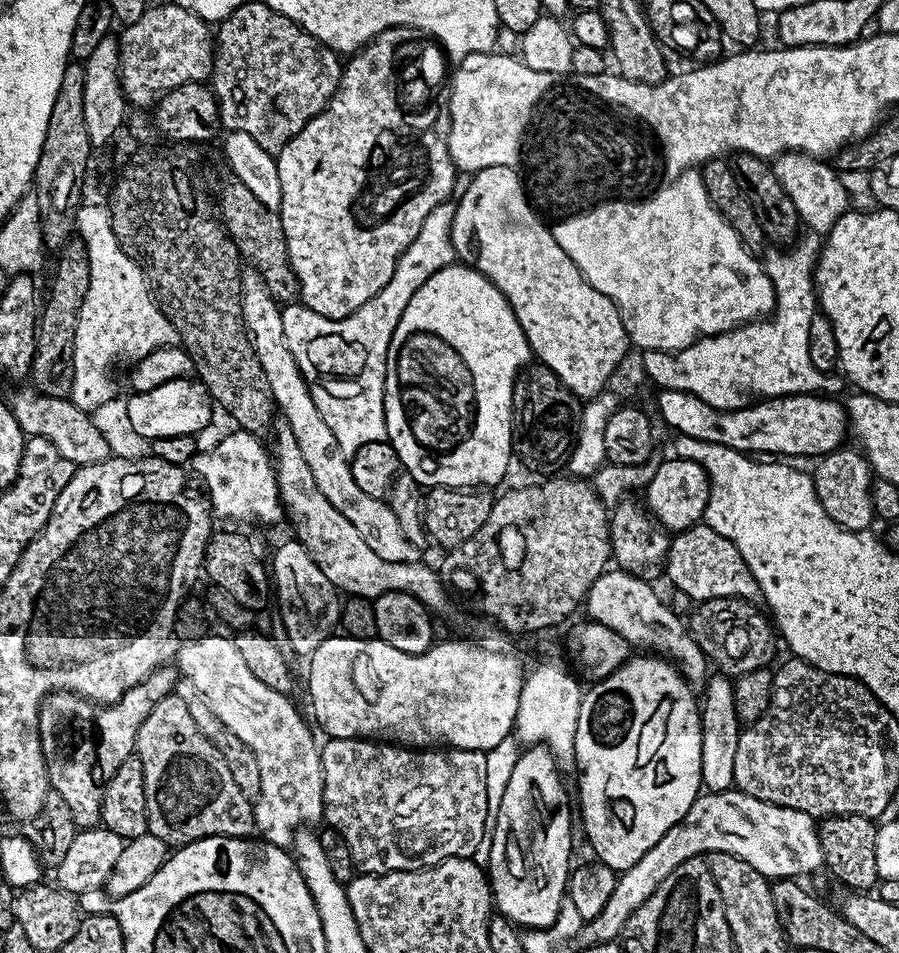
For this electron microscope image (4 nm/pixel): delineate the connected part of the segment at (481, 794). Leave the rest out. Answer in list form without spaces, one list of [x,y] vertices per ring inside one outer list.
[[[372,738],[359,740],[323,741],[320,748],[320,761],[324,771],[324,814],[327,827],[338,830],[342,838],[346,838],[346,846],[350,846],[350,854],[354,854],[357,869],[364,874],[381,872],[413,872],[419,868],[432,868],[450,858],[472,858],[482,841],[487,816],[490,813],[490,801],[486,794],[486,758],[483,752],[471,752],[454,748],[451,750],[413,750],[407,746],[397,746],[391,742],[377,742]]]

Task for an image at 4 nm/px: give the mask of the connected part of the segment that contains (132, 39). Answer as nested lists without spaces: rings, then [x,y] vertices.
[[[174,2],[160,4],[157,8],[155,5],[149,7],[148,11],[142,14],[142,18],[138,18],[138,22],[127,25],[123,31],[124,37],[121,35],[118,40],[120,46],[120,86],[124,90],[125,97],[133,105],[148,103],[151,105],[154,96],[148,92],[163,94],[183,84],[204,82],[211,77],[214,59],[214,32],[209,21],[196,15],[195,12],[186,10]]]

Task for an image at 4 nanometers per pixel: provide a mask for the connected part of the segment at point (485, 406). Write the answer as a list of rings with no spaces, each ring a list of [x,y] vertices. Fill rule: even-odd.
[[[453,262],[453,264],[451,264],[451,265],[450,265],[450,266],[446,266],[446,267],[445,267],[445,268],[443,268],[443,269],[442,269],[442,270],[438,270],[438,274],[434,274],[434,275],[433,275],[433,276],[431,276],[431,277],[430,277],[430,278],[426,278],[426,283],[424,283],[424,284],[423,284],[423,285],[422,285],[422,286],[418,286],[418,294],[414,294],[414,298],[410,298],[410,306],[406,306],[406,310],[402,310],[402,318],[398,318],[398,326],[397,326],[397,327],[396,327],[396,329],[395,329],[395,330],[394,330],[394,334],[393,334],[393,335],[392,335],[392,341],[391,341],[391,342],[390,342],[390,346],[389,346],[389,347],[388,347],[388,373],[387,373],[387,374],[386,374],[386,378],[385,378],[385,379],[384,379],[384,417],[385,417],[385,418],[386,418],[386,430],[387,430],[387,431],[388,431],[388,439],[387,439],[387,441],[388,441],[388,443],[389,443],[389,444],[391,444],[391,445],[392,445],[392,449],[394,449],[394,451],[396,451],[396,453],[397,453],[397,454],[398,454],[398,458],[399,458],[399,459],[400,459],[400,467],[401,467],[401,469],[403,469],[403,471],[405,471],[405,472],[409,472],[409,474],[410,474],[410,475],[412,475],[412,476],[413,476],[413,478],[415,478],[415,479],[416,479],[416,480],[417,480],[417,482],[418,482],[418,483],[419,483],[419,484],[420,484],[420,485],[421,485],[421,486],[423,486],[423,487],[424,487],[424,488],[425,488],[425,489],[429,489],[429,488],[434,488],[434,487],[437,487],[437,486],[439,486],[439,487],[442,487],[442,488],[455,488],[455,489],[457,489],[457,488],[466,488],[466,489],[469,489],[469,490],[476,490],[476,489],[479,489],[479,488],[480,488],[480,487],[481,487],[481,486],[488,486],[488,485],[484,485],[484,484],[496,484],[496,483],[498,483],[498,482],[499,482],[499,480],[500,480],[500,479],[502,479],[502,478],[503,478],[503,476],[504,476],[504,475],[506,475],[506,474],[507,474],[507,472],[508,472],[508,463],[510,463],[510,462],[511,462],[511,463],[513,463],[513,460],[514,460],[514,445],[513,445],[513,442],[512,442],[512,383],[513,383],[513,382],[515,382],[515,380],[516,380],[516,374],[517,374],[517,372],[519,372],[519,371],[520,371],[520,369],[521,369],[521,368],[523,368],[523,367],[525,367],[525,365],[527,365],[527,364],[528,364],[528,363],[529,363],[529,360],[530,360],[530,349],[529,349],[529,347],[528,347],[528,339],[527,339],[527,338],[526,338],[526,334],[525,334],[525,333],[524,333],[524,331],[523,331],[523,330],[522,330],[522,326],[518,326],[518,318],[514,318],[514,310],[513,310],[513,309],[512,309],[512,307],[511,307],[511,306],[510,306],[510,302],[509,302],[509,301],[508,301],[508,299],[507,299],[507,298],[505,298],[505,297],[504,297],[504,295],[503,295],[503,294],[502,294],[502,290],[498,290],[498,286],[494,286],[494,282],[493,282],[493,281],[492,281],[492,280],[491,280],[491,279],[490,279],[490,278],[486,278],[486,277],[485,277],[485,276],[483,276],[483,275],[482,275],[482,274],[481,274],[481,273],[480,273],[480,271],[478,271],[478,270],[477,270],[477,269],[476,269],[476,268],[470,268],[470,267],[468,267],[468,265],[467,265],[467,264],[465,264],[465,263],[463,263],[463,262]]]

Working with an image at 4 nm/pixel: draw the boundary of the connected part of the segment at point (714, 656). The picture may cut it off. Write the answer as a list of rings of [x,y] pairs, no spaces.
[[[714,598],[697,603],[690,619],[692,637],[708,657],[717,673],[729,678],[746,674],[750,670],[769,667],[776,656],[778,636],[774,624],[767,615],[756,609],[751,600],[738,598]]]

